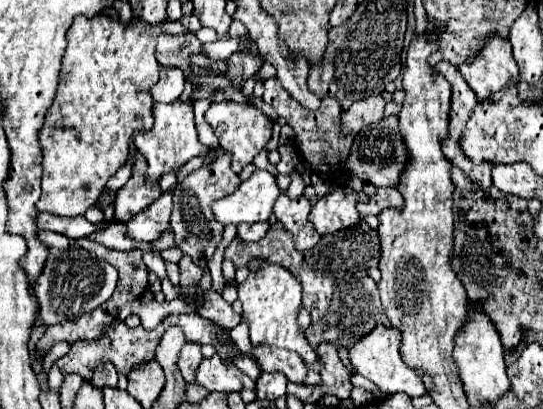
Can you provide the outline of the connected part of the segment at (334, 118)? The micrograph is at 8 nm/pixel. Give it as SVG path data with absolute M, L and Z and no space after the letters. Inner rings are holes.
M278 77L264 81L264 87L266 87L266 91L264 91L262 99L266 103L270 103L276 109L276 113L280 117L284 117L286 123L294 129L294 137L296 137L298 151L300 151L302 159L310 163L314 173L330 173L330 163L340 163L342 155L350 153L350 147L352 147L352 141L354 141L354 137L342 135L342 131L340 131L342 107L336 103L336 99L324 99L322 109L312 113L312 111L306 111L304 107L300 107L298 101L288 95L288 91L280 85ZM298 139L314 139L314 141L298 141Z

